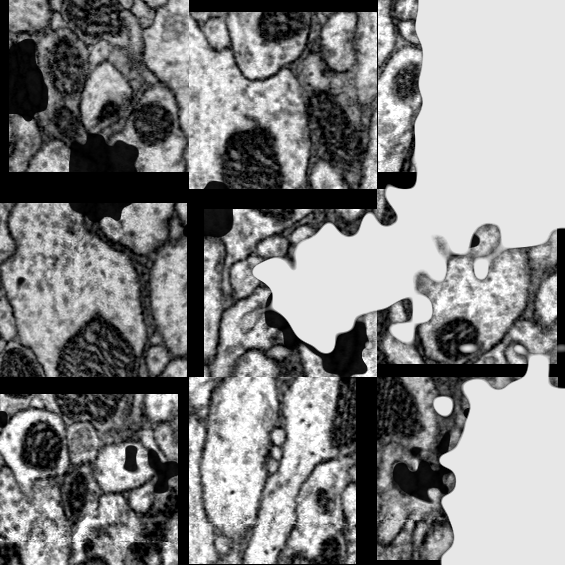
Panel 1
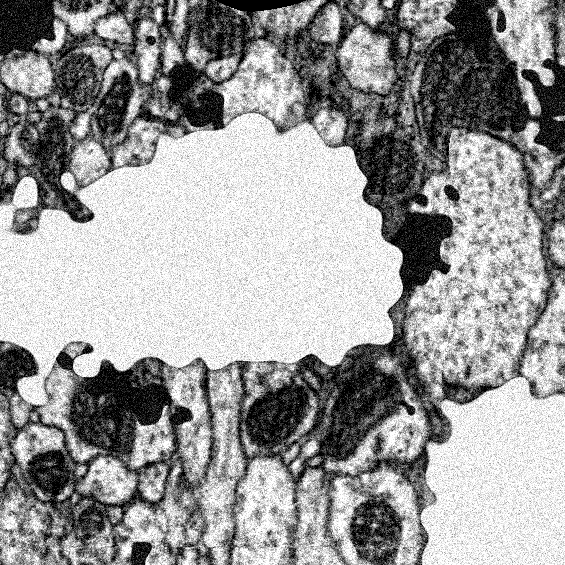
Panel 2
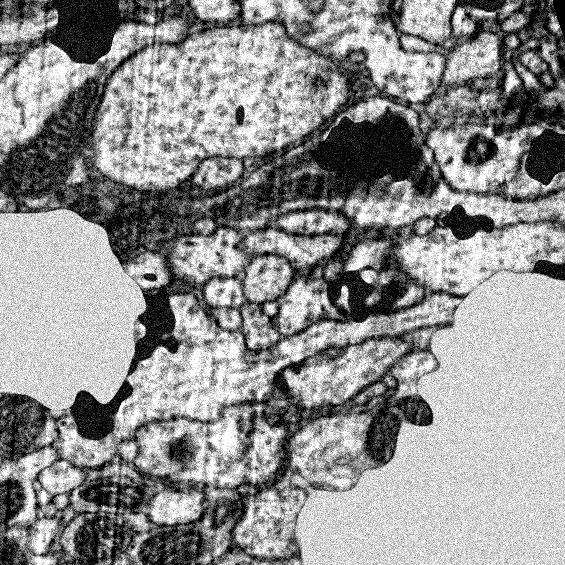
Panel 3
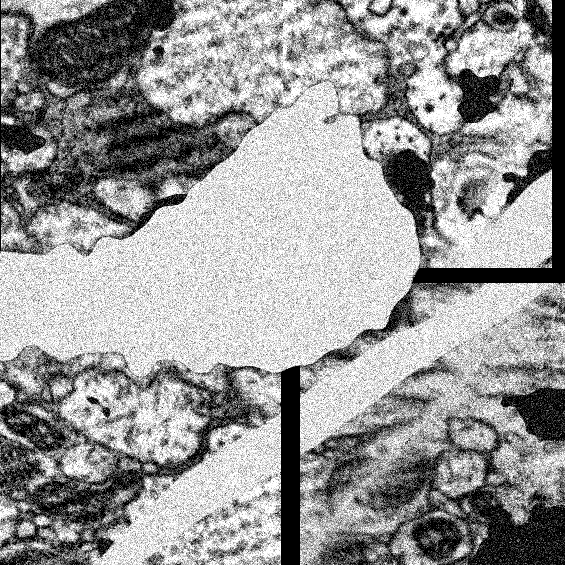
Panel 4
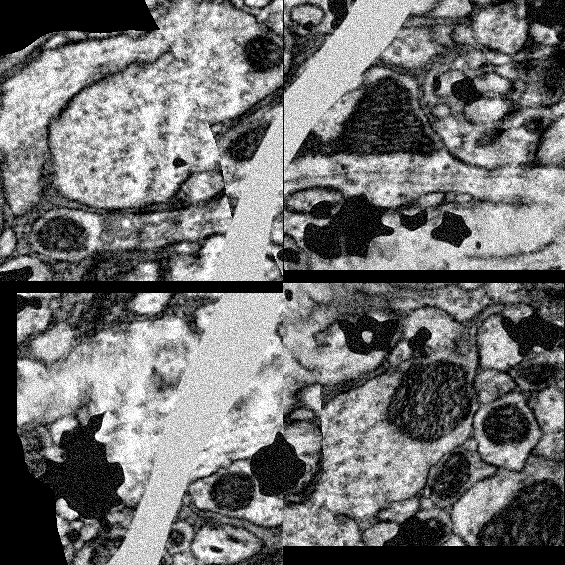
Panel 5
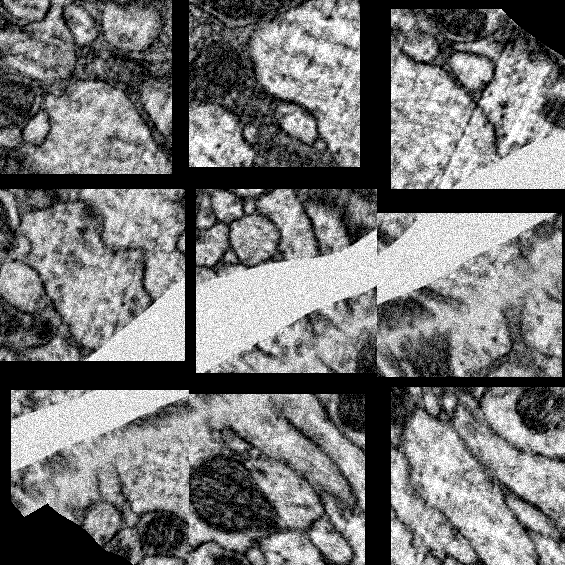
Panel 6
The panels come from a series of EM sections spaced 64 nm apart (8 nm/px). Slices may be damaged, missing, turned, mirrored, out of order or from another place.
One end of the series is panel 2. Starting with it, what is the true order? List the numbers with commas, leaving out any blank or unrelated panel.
2, 6, 4, 3, 5, 1

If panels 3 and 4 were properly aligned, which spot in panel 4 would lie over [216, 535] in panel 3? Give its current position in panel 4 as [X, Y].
[107, 502]

